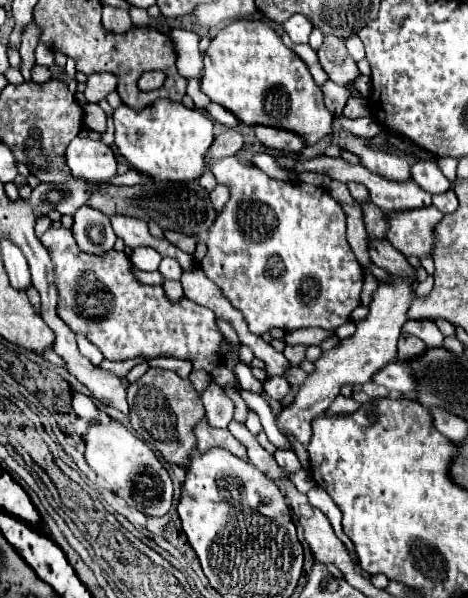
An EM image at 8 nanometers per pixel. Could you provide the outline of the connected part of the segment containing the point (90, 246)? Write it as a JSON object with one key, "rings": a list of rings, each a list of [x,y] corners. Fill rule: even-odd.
{"rings":[[[82,205],[74,213],[72,233],[78,247],[84,253],[94,253],[94,255],[110,251],[116,241],[116,235],[110,229],[110,219],[88,205]]]}

